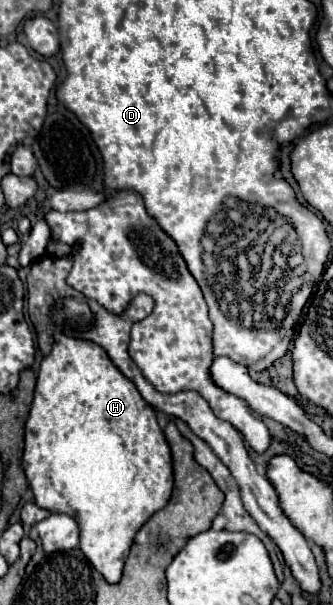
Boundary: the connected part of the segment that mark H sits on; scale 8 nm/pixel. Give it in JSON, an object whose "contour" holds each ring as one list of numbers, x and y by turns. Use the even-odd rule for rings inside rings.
{"contour":[[56,333,54,335,54,347,52,353,48,357,44,357,44,361,40,363,40,371,38,371,38,383,36,383,36,393,34,393,34,401,30,407,30,417,26,421,26,447,24,447,24,457,22,457,22,467,26,471,26,479,30,483,30,489,34,493,34,501,38,507,50,511,50,513,66,513,70,517,74,517,74,521,80,527,80,549,86,555,86,559,94,565,94,569,108,581,108,583,118,583,122,577,122,569,124,569,124,561,128,557,130,545,134,541,134,535,138,533,138,529,156,513,160,511,170,495,172,495,172,487,174,487,174,477,172,477,172,457,170,457,170,447,164,439,164,433,158,427,156,421,156,411,140,397,136,385,126,379,118,367,114,367,114,363,110,361,110,357,106,355,106,351,102,347,98,347,92,341,84,341,84,339,72,339,66,337,64,333]]}

